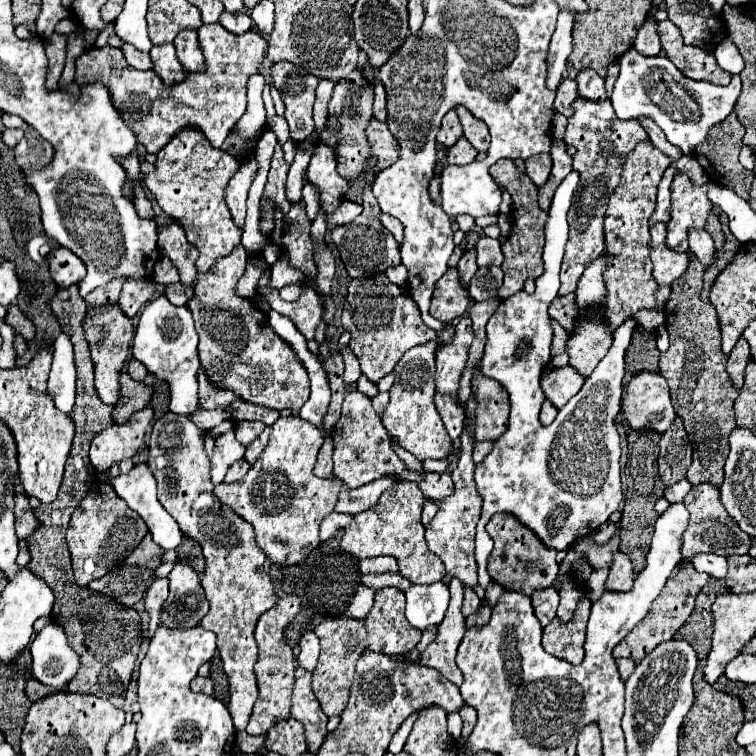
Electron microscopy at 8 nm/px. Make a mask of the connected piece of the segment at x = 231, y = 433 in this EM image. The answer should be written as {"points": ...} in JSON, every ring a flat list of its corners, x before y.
{"points":[[223,422,207,432,205,450,211,460,211,480,213,484,221,484,229,466,243,458,245,446,235,438,235,424]]}

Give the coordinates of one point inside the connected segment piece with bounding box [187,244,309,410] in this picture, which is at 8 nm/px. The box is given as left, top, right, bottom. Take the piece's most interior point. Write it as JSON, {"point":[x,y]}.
{"point":[237,348]}

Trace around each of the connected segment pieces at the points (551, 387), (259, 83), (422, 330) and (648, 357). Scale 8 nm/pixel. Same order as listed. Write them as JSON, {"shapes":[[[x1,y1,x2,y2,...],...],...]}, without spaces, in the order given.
{"shapes":[[[565,366,561,370,549,368,541,376,541,390,555,408,563,408,581,390,583,382,585,380,571,366]],[[263,74,249,76,249,80,247,80,247,110,235,126,239,134,245,134,245,138,249,138,249,142,257,142,259,132,265,122,265,108,263,108,263,100,261,100,263,86,265,86]],[[385,274,351,280,341,314,343,330,351,334,351,350,361,364,361,372,377,382,385,374,393,372,399,358,413,346,425,344,437,338,437,332,427,328,421,320,421,312,411,298,405,298,397,284,389,282]],[[637,326,633,332,631,346,625,354,625,382,629,380,629,376,641,370,657,372,659,370,657,362,659,362,659,350,655,344,655,332]]]}

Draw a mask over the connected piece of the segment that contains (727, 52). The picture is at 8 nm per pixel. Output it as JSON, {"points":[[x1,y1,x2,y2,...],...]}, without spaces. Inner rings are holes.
{"points":[[725,38,725,40,717,46,717,50,715,50,713,54,715,54,719,66,721,66,723,70,727,70,729,74,739,74,739,72,743,70,743,66,745,66,741,54,735,50,735,46,731,46,731,40,729,40,729,38]]}

